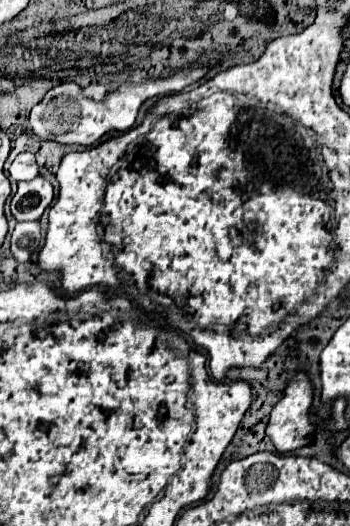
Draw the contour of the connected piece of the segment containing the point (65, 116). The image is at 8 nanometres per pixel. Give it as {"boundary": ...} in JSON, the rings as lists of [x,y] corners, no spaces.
{"boundary":[[[197,66],[197,68],[189,68],[189,70],[179,70],[163,82],[149,80],[143,86],[121,84],[113,94],[107,94],[101,102],[85,98],[77,84],[59,84],[55,88],[51,88],[37,106],[33,106],[33,110],[29,114],[29,122],[31,122],[33,132],[43,140],[91,146],[107,132],[113,132],[113,130],[127,132],[135,124],[137,112],[147,98],[165,94],[165,92],[181,92],[185,86],[189,86],[189,84],[197,82],[201,76],[205,76],[205,72],[207,72],[205,66]]]}

